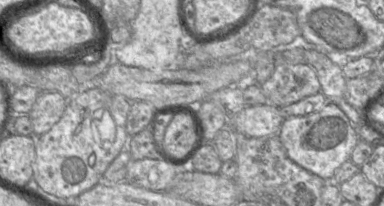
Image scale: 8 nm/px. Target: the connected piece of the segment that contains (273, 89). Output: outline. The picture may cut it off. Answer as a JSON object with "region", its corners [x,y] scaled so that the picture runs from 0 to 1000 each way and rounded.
{"region":[[[716,282],[716,335],[706,374],[677,413],[688,466],[695,481],[693,510],[740,519],[758,500],[776,495],[802,466],[836,447],[836,413],[820,340],[797,306],[753,311],[727,282]]]}

